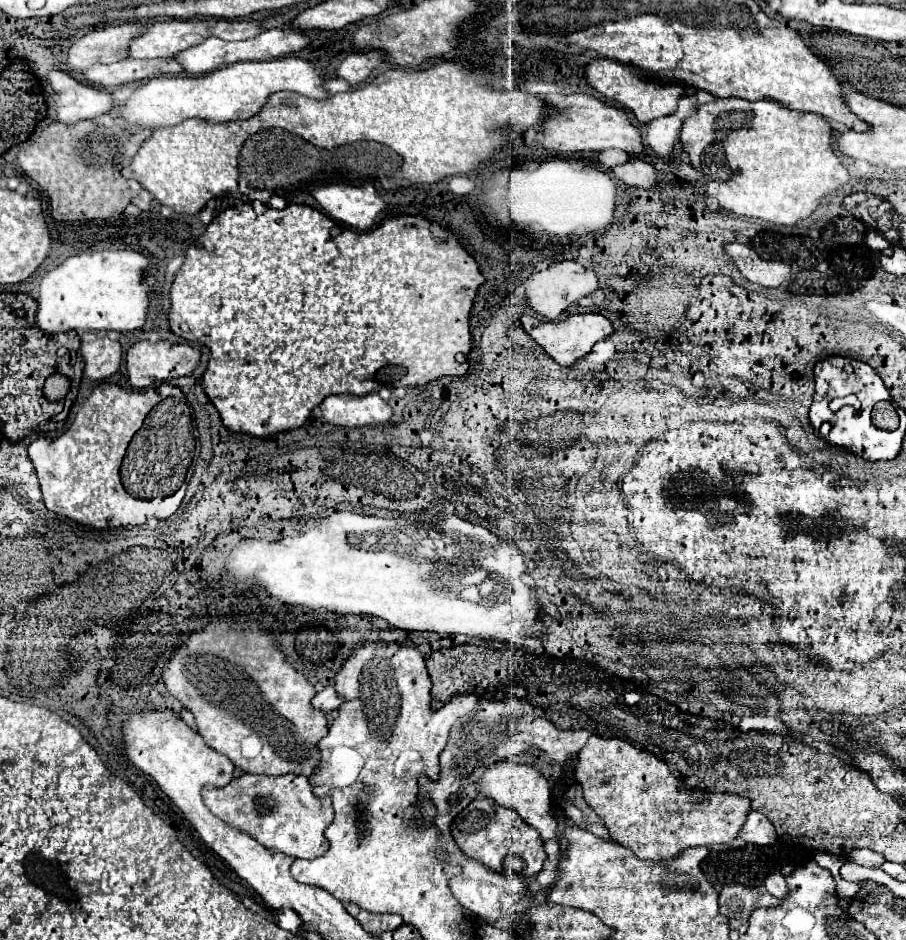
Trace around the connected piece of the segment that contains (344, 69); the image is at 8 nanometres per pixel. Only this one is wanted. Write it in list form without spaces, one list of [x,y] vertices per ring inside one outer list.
[[[368,51],[368,53],[350,53],[340,67],[336,69],[336,75],[344,79],[350,85],[358,85],[368,79],[368,75],[378,67],[382,61],[382,51]]]

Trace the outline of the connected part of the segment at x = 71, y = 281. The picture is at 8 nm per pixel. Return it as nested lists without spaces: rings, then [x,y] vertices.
[[[132,249],[124,251],[94,251],[68,257],[62,265],[46,273],[38,287],[38,313],[36,323],[44,333],[60,331],[134,331],[144,325],[148,313],[148,283],[144,281],[144,271],[148,269],[148,259]]]

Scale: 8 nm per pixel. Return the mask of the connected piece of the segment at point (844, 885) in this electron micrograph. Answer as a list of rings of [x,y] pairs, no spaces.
[[[834,873],[834,879],[836,879],[836,883],[838,883],[838,889],[836,889],[838,897],[854,897],[854,895],[864,887],[864,883],[848,883],[848,881],[844,881],[842,877],[838,877],[836,873]]]

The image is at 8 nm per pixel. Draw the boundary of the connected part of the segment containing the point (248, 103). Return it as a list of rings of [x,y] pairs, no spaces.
[[[298,57],[242,61],[200,77],[164,75],[150,79],[134,89],[134,93],[116,107],[116,115],[124,121],[130,133],[138,133],[142,129],[158,129],[164,125],[178,125],[184,119],[202,119],[210,123],[250,119],[260,111],[268,95],[276,91],[294,91],[312,99],[326,99],[328,93],[324,91],[322,83],[324,79],[320,73],[316,73],[314,65]]]

